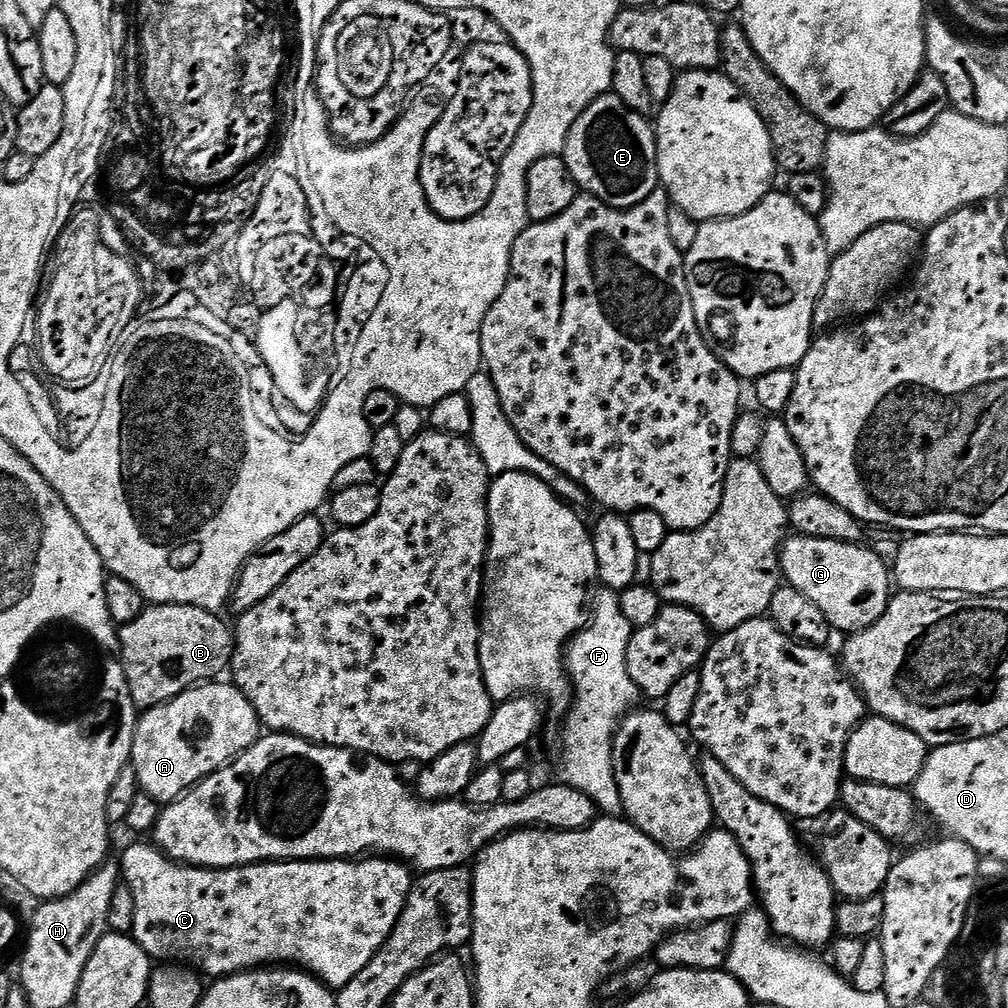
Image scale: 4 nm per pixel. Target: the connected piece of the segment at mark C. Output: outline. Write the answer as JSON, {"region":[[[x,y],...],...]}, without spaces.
{"region":[[[148,842],[130,845],[118,863],[123,883],[134,894],[131,935],[153,961],[186,964],[205,977],[212,976],[208,978],[265,966],[299,966],[333,990],[344,988],[378,954],[394,930],[414,883],[413,869],[396,858],[281,860],[240,868],[197,868],[171,860],[155,843]]]}

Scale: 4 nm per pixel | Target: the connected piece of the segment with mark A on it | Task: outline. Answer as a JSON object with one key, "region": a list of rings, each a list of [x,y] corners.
{"region":[[[205,682],[195,688],[187,688],[172,700],[159,704],[156,708],[147,709],[136,721],[130,767],[136,771],[141,789],[150,793],[161,805],[171,804],[195,784],[199,784],[210,774],[219,772],[225,764],[231,764],[262,735],[262,725],[252,703],[235,684],[220,683],[224,682]]]}

